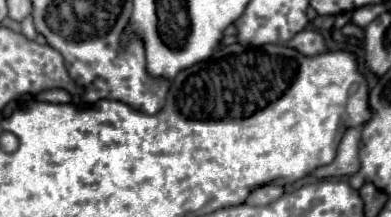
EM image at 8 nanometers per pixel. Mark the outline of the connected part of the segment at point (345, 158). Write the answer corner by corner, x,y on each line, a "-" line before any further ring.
347,129
339,143
335,161
331,165
319,167
313,175
317,179
355,175
359,171
359,141
361,141
361,129

